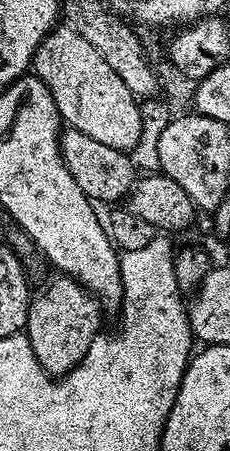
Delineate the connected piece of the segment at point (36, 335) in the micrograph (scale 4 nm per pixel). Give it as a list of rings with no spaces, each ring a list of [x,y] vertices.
[[[58,277],[43,295],[37,294],[31,298],[24,334],[30,340],[32,353],[46,375],[66,376],[81,363],[92,341],[99,334],[97,305],[99,306],[74,279],[69,277]]]

